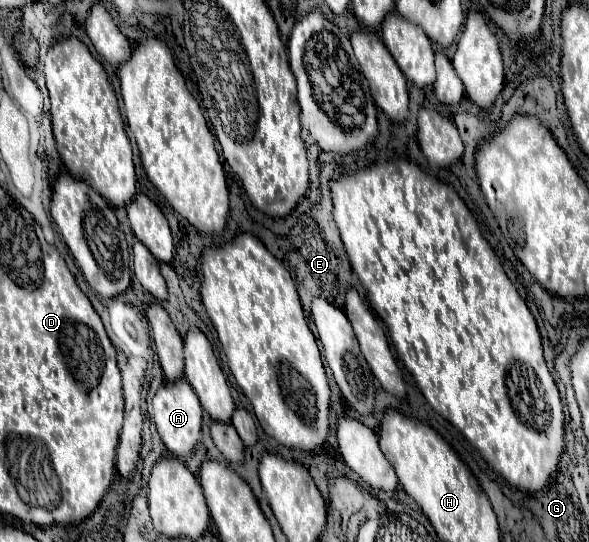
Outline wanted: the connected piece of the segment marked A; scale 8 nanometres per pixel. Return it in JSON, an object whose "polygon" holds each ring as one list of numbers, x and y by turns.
{"polygon":[[179,379,175,383,163,383,161,389,155,393,151,407,157,433,161,435,167,451,173,457,191,455,201,441,201,421,203,421,203,409,199,407,199,399,195,399,195,391,191,391,191,385,185,379]]}

